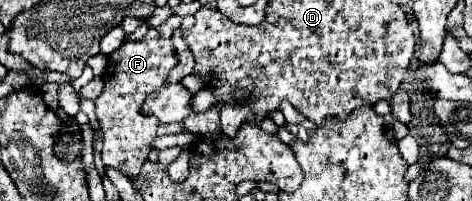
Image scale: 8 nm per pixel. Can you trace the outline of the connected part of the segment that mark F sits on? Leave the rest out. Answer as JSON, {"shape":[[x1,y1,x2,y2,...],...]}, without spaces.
{"shape":[[170,16,164,24,150,28,144,40,140,42,124,42,116,52,110,54,108,66,102,74,106,86,104,92,94,100,96,116,100,128,104,132,104,148,102,162,108,168,122,172,128,180,136,178,142,164,146,162,152,142,156,138,156,130,160,122,152,116,140,114,140,106,146,96,156,92,166,84,166,76,178,64,172,46,172,32,182,24,180,16]]}

